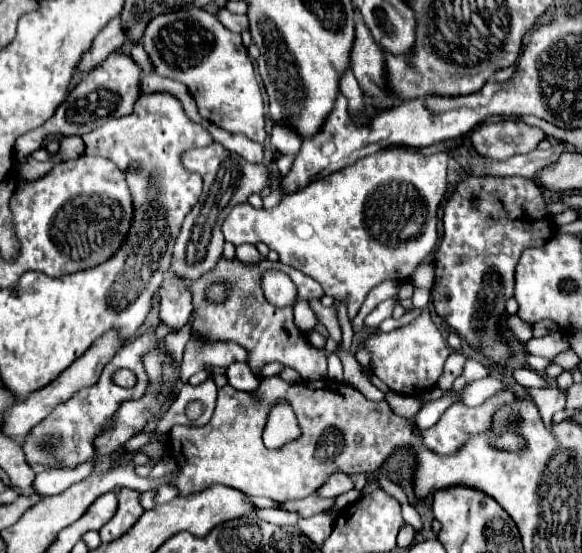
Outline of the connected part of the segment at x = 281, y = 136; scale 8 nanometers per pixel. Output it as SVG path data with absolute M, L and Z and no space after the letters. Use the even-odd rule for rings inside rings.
M274 122L272 132L270 132L270 144L272 144L272 148L280 150L282 154L296 156L300 150L300 144L302 144L302 136L292 126Z

